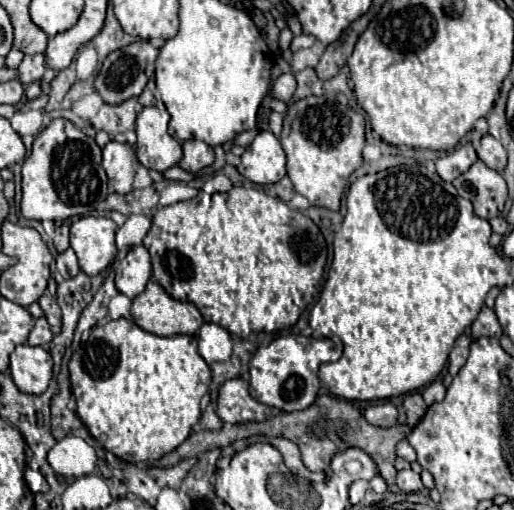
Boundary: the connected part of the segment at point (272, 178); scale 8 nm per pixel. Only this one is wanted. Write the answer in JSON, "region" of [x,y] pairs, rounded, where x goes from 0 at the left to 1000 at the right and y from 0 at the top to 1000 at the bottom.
{"region":[[[506,257],[479,288],[463,324],[467,343],[502,363],[533,363],[556,343],[556,304],[529,257]]]}

